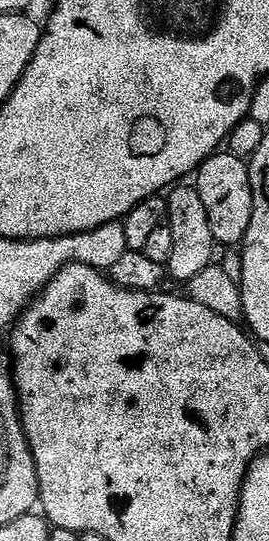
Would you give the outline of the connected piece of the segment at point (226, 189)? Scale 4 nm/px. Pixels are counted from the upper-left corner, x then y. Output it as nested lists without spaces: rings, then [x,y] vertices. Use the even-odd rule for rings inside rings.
[[[220,150],[197,169],[198,176],[201,203],[209,214],[209,227],[213,230],[216,244],[242,245],[249,222],[253,222],[253,190],[248,161],[237,158],[232,152]]]

